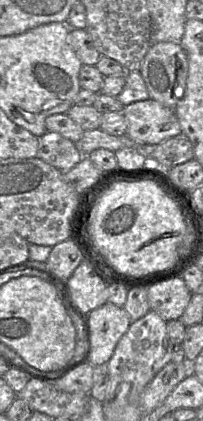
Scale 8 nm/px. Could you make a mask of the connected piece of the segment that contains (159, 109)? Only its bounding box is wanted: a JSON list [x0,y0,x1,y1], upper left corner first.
[125,99,182,146]

